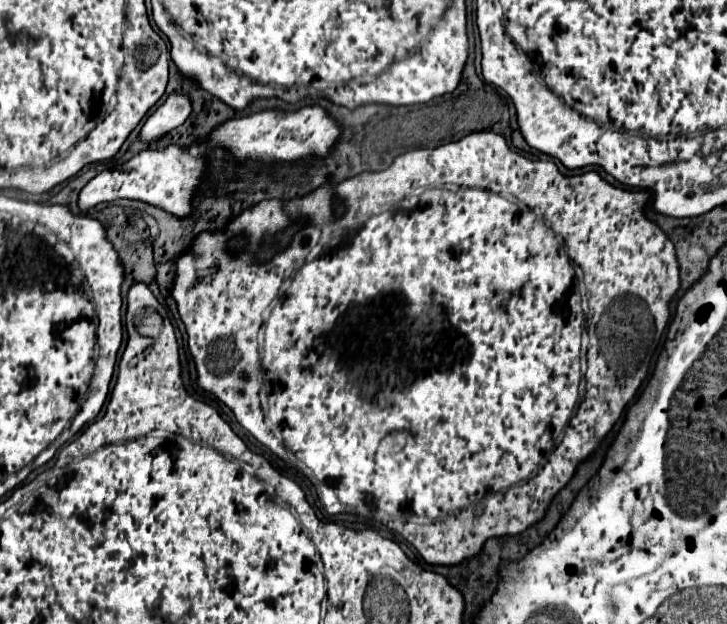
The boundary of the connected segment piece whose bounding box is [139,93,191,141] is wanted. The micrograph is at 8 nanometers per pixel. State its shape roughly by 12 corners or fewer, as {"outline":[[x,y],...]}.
{"outline":[[171,93],[147,119],[139,139],[155,141],[191,113],[185,93]]}

